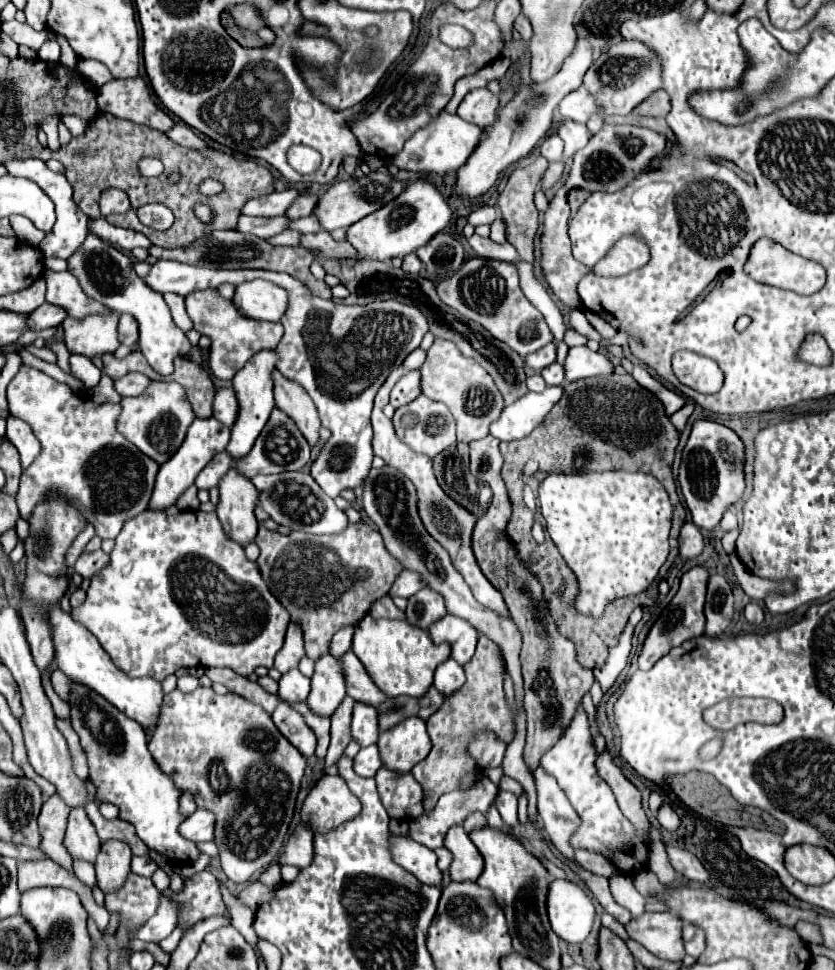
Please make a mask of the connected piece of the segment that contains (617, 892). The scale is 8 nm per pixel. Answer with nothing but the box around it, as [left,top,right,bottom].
[609,874,647,918]

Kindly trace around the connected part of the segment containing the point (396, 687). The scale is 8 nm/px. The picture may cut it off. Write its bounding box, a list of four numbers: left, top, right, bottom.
[353,614,449,696]

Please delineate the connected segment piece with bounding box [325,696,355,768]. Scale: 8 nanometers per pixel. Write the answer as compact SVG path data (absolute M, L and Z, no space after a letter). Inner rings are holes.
M347 696L341 702L341 706L335 710L335 714L331 716L331 746L329 746L329 752L325 756L325 768L335 766L337 758L341 758L345 754L345 748L351 742L349 726L351 726L353 704L355 704L355 700Z

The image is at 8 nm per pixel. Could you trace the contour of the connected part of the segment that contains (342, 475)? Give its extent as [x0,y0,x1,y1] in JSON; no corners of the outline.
[143,260,427,498]

